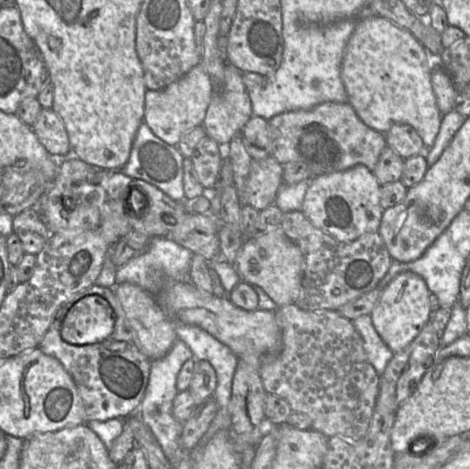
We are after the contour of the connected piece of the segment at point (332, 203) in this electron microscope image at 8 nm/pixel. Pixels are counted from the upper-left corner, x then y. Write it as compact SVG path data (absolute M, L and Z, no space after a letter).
M363 164L347 170L314 177L306 191L302 212L319 229L339 241L350 242L368 232L378 232L383 207L380 204L381 184Z

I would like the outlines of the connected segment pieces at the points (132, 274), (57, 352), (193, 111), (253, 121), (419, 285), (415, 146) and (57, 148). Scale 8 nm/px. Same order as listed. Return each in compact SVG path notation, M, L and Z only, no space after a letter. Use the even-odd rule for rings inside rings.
M153 237L144 253L132 258L125 265L117 268L116 285L126 282L133 283L142 287L155 297L167 281L190 281L192 256L193 253L189 249L172 240L165 237Z
M92 285L76 293L55 313L38 347L44 354L56 358L73 378L83 403L87 422L112 418L126 419L139 408L147 387L151 360L133 343L124 312L113 288ZM91 295L103 297L111 306L114 314L113 332L107 339L93 344L73 345L63 341L60 327L65 314L78 300Z
M200 62L167 87L160 90L147 89L144 122L157 137L169 145L176 146L186 132L203 124L213 92L211 79L204 65Z
M252 116L242 129L244 146L253 159L263 159L272 155L268 120Z
M411 271L400 272L382 290L381 297L369 316L376 332L393 355L409 345L428 323L431 316L429 293L423 278Z
M398 123L393 125L385 133L385 137L387 145L404 159L418 154L425 157L427 154L428 148L425 148L419 133L410 124Z
M43 108L31 127L46 150L55 157L71 155L68 133L61 118L51 108Z

